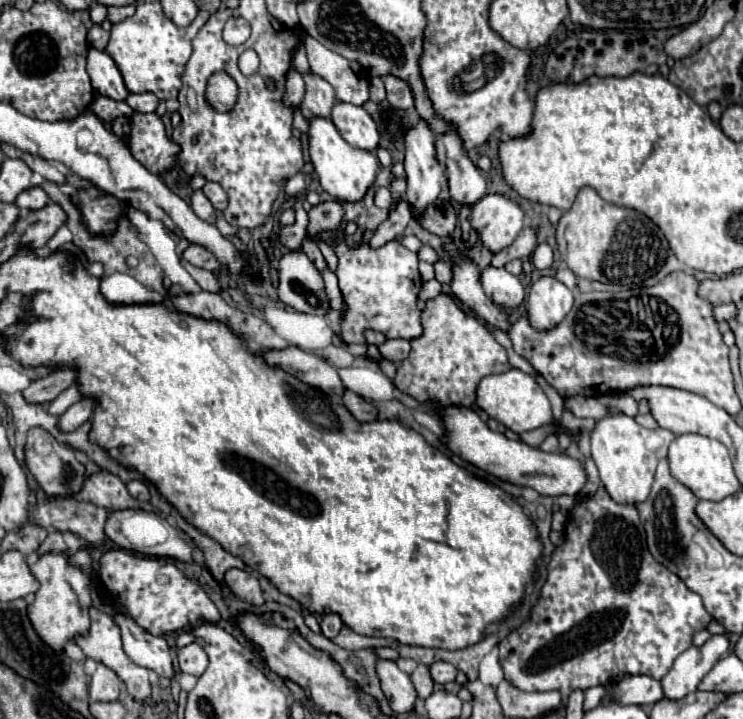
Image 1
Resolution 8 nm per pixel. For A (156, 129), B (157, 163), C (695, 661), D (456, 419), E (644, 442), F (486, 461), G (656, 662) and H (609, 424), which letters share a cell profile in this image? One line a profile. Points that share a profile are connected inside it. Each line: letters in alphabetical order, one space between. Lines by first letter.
A B
C
D F
E H
G

